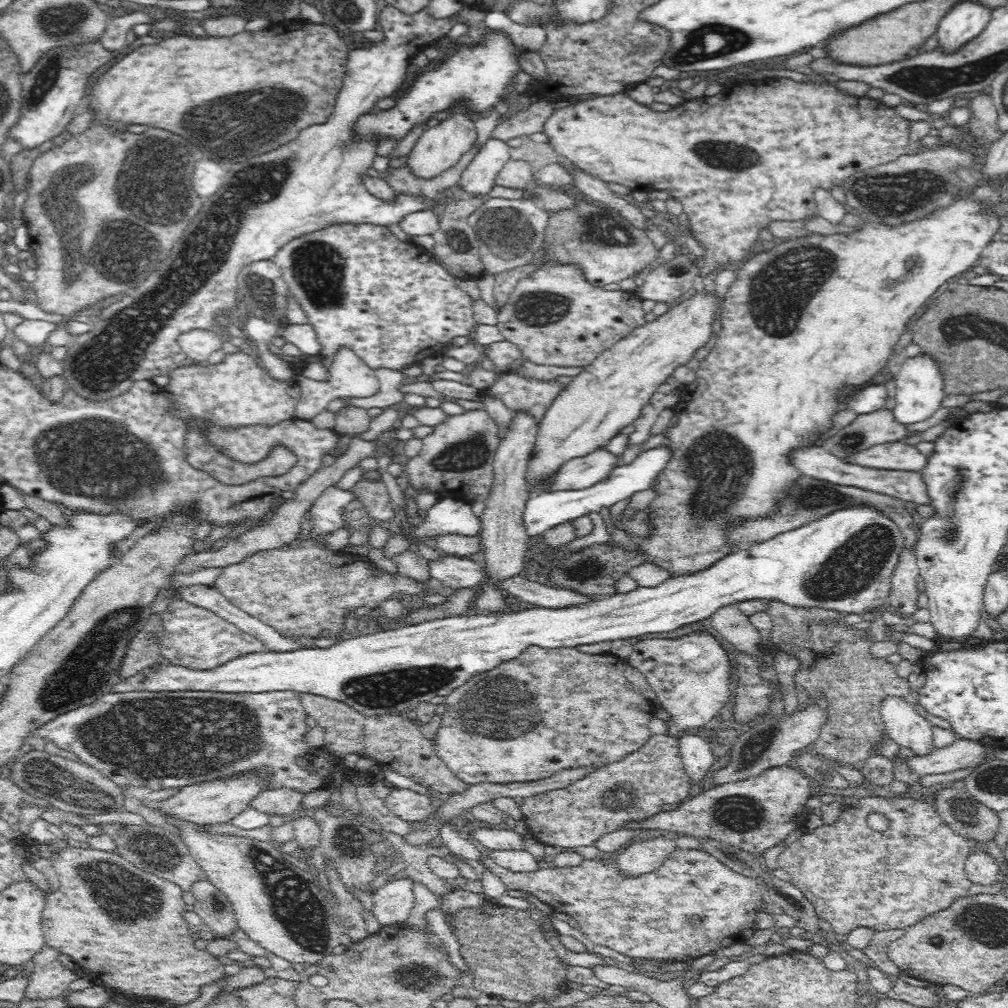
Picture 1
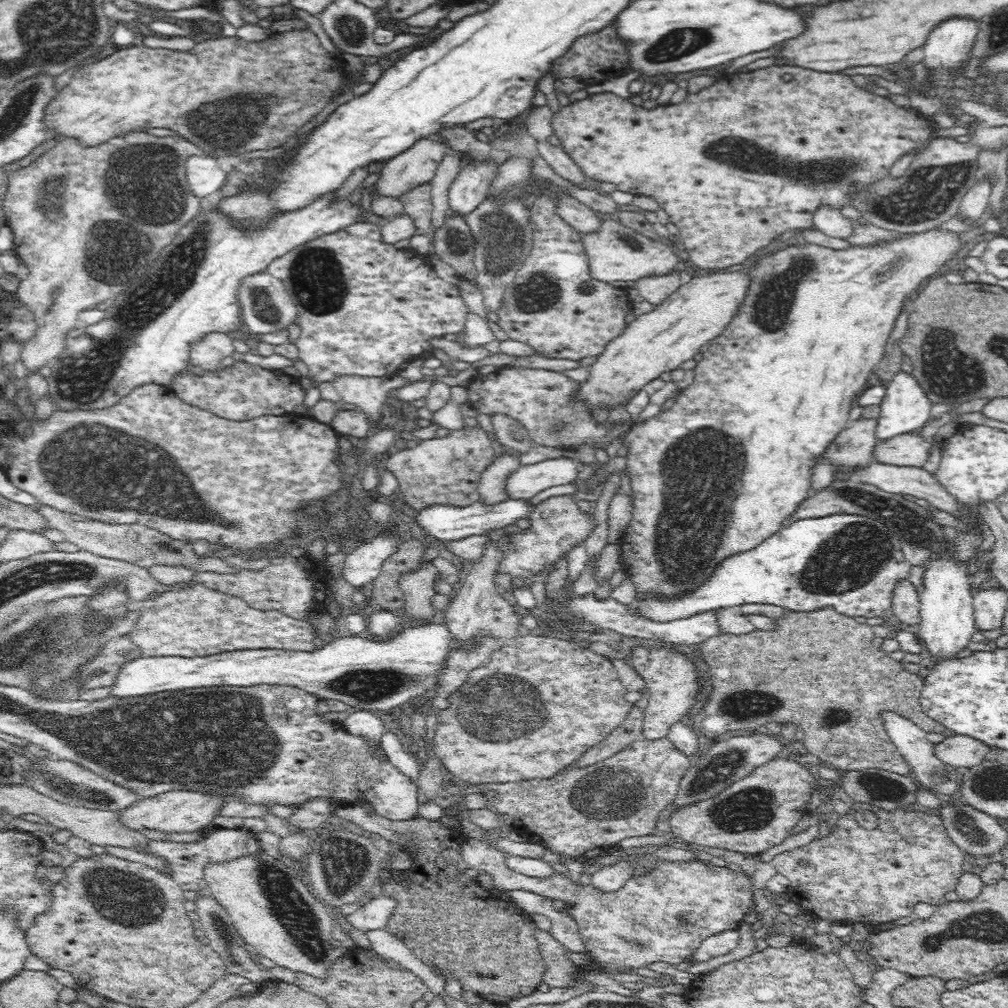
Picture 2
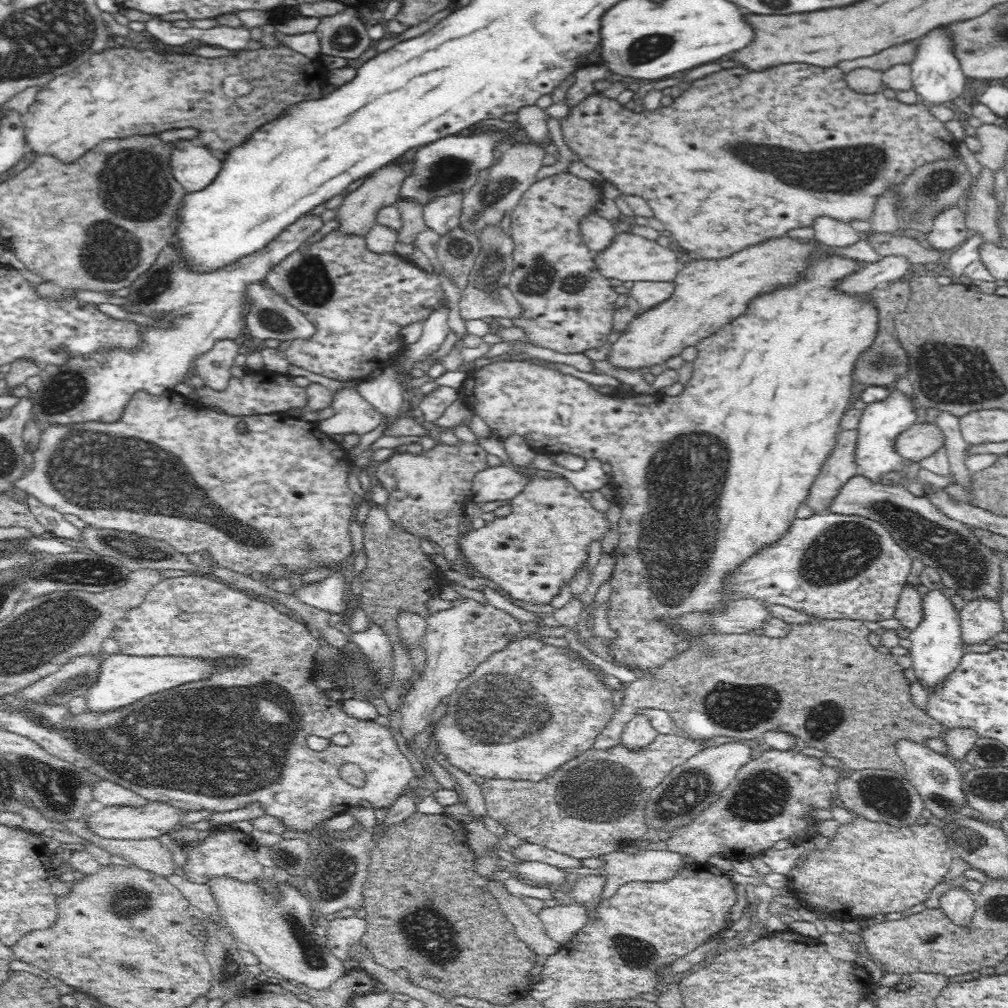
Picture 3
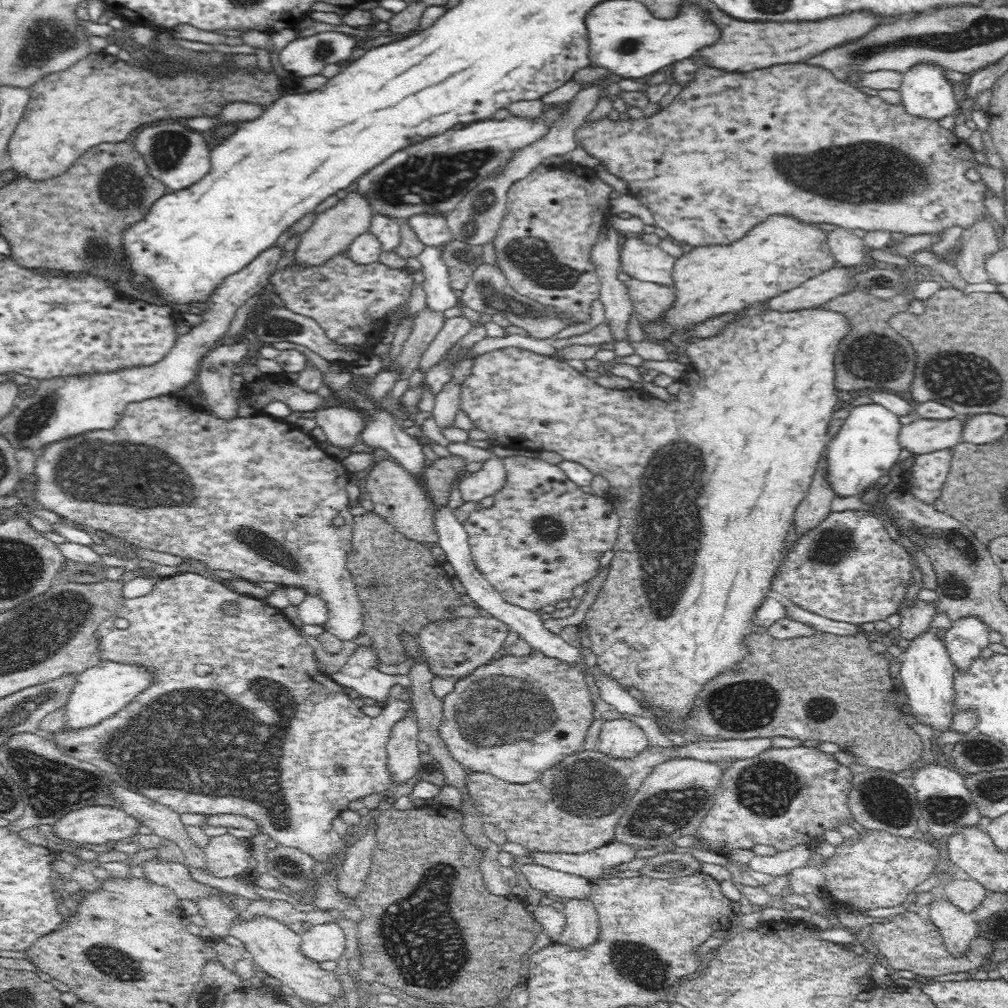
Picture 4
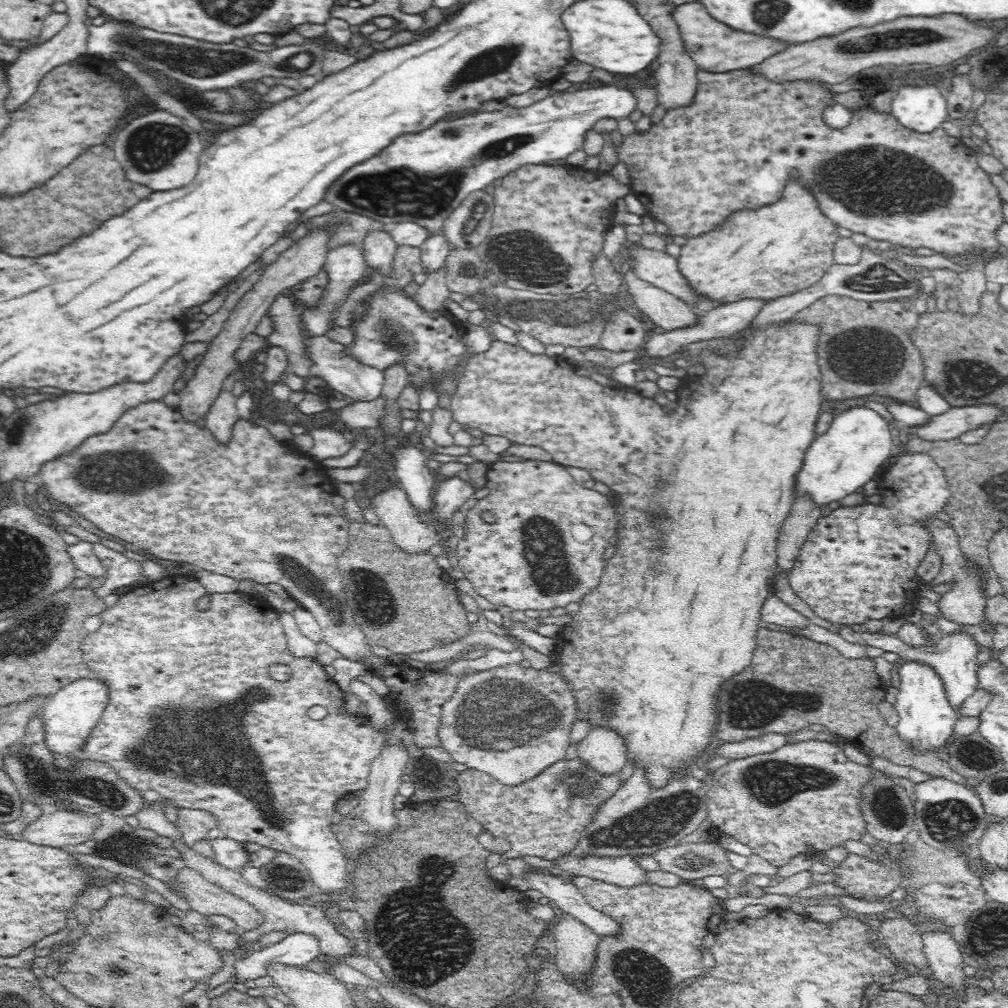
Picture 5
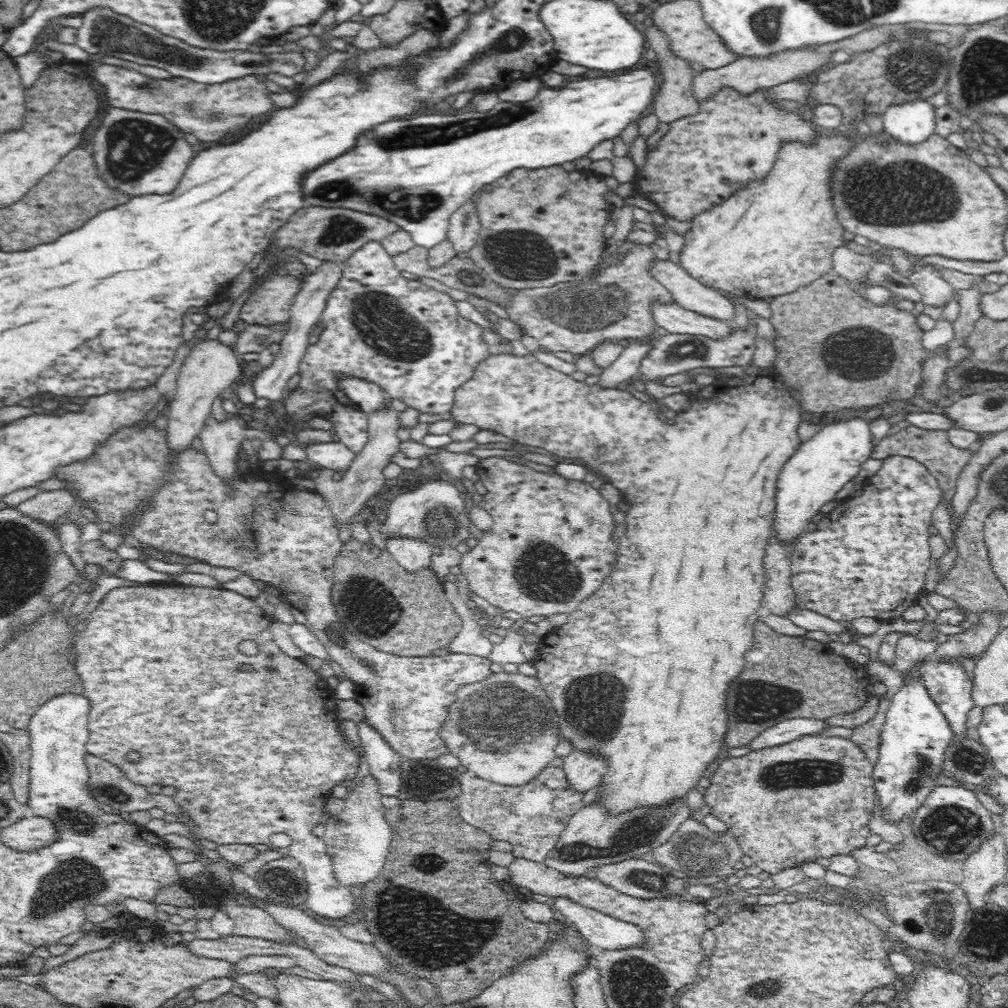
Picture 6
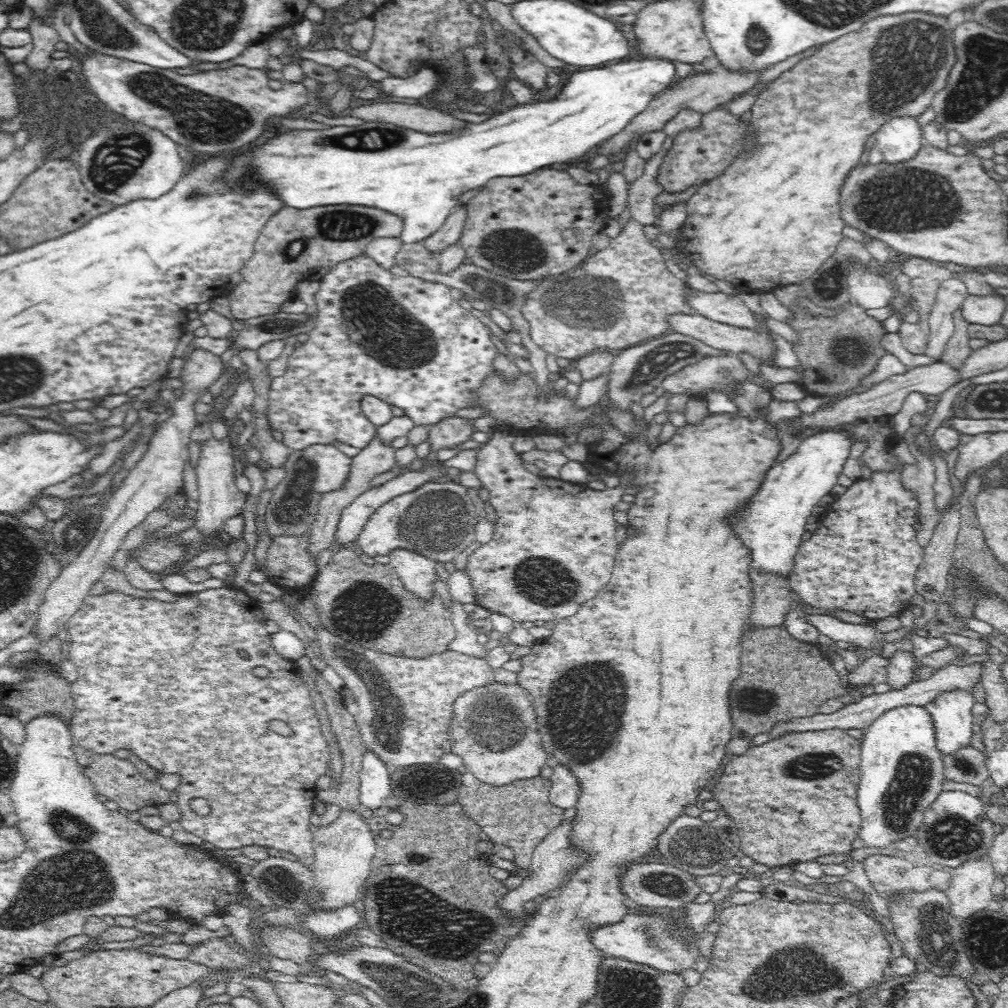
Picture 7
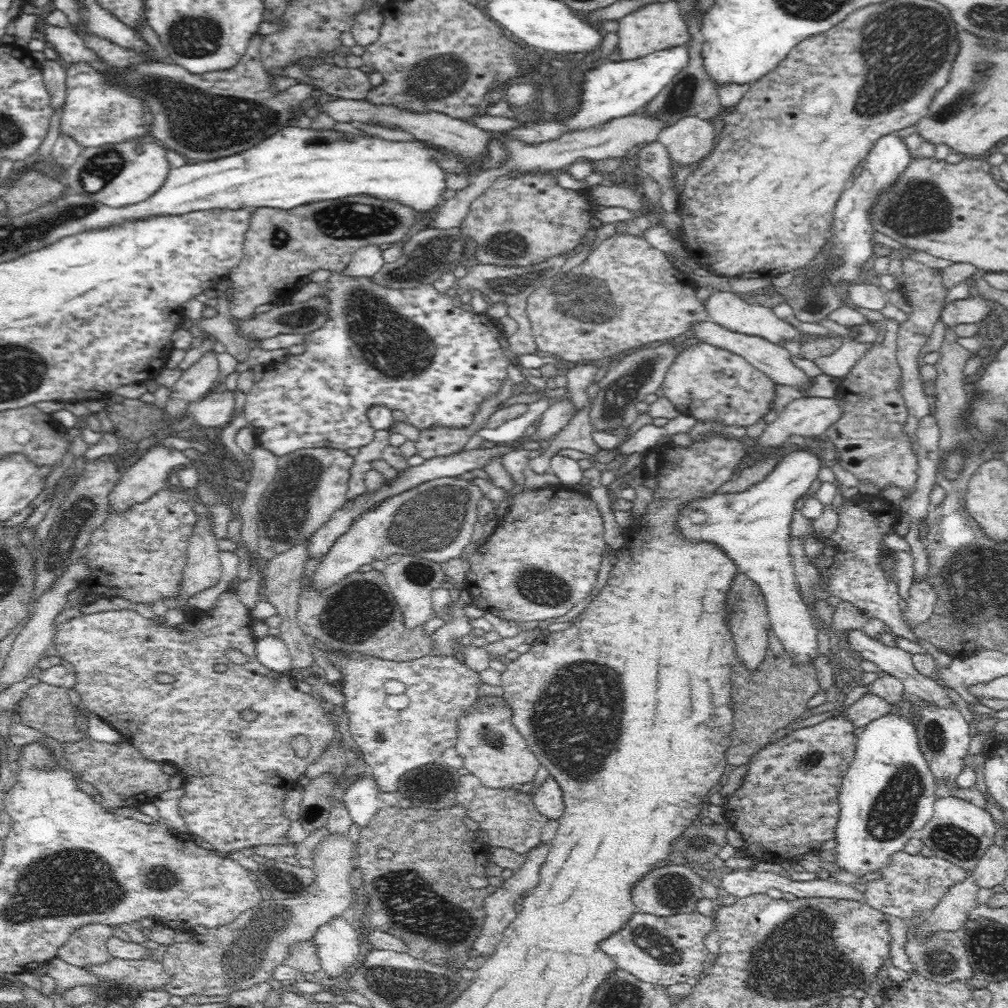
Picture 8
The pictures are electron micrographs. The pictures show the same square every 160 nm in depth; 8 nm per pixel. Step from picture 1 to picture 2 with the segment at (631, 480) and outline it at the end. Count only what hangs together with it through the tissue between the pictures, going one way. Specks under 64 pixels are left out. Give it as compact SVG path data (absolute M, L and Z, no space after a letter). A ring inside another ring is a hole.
M512 499L495 503L486 503L486 501L479 500L474 501L465 508L444 506L443 504L434 505L416 514L416 523L421 529L424 529L426 535L438 540L438 543L454 542L472 535L486 535L490 530L515 525L516 521L526 519L531 509L530 502ZM388 532L356 547L344 558L342 580L354 586L367 586L379 573L381 562L394 554L398 542L400 536L397 532Z

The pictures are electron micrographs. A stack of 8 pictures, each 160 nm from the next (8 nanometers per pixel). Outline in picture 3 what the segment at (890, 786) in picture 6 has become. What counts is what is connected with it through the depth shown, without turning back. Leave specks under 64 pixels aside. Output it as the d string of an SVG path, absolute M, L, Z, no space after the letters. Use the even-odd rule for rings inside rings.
M935 589L925 594L923 601L924 618L908 636L908 640L910 640L909 654L916 682L930 696L956 670L962 656L964 656L964 649L961 641L958 610L954 608L950 598L944 597L943 590Z

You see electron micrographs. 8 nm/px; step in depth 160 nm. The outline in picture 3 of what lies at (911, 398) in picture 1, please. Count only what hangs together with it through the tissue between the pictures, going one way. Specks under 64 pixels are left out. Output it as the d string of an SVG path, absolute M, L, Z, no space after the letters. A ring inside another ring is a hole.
M894 387L890 389L890 398L882 402L868 403L866 408L862 409L855 429L854 465L859 476L874 484L893 478L905 460L895 448L898 435L921 418L921 410L913 400Z

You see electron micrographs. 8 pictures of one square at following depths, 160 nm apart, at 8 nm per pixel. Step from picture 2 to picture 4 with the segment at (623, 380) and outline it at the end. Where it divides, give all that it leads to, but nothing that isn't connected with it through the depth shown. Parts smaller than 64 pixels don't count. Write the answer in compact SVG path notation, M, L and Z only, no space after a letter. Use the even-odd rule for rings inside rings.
M772 214L756 223L752 230L746 232L742 238L732 241L732 244L702 245L692 248L690 252L682 254L675 260L673 266L674 289L676 302L664 314L664 320L659 324L650 322L643 326L652 341L664 342L688 325L703 321L705 318L716 316L725 312L742 311L763 300L778 296L780 293L790 291L808 279L826 272L834 266L834 254L828 245L827 231L818 227L818 223L798 220L790 214Z

